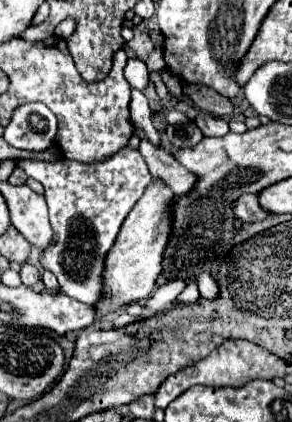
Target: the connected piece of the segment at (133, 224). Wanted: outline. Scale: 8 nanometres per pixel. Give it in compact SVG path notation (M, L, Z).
M152 179L150 185L146 187L144 195L138 199L134 209L122 223L118 239L106 257L104 299L96 305L96 313L104 315L126 303L142 301L142 299L150 297L150 293L156 285L156 277L162 271L162 255L166 251L166 243L170 237L172 205L174 205L172 189L164 181Z

